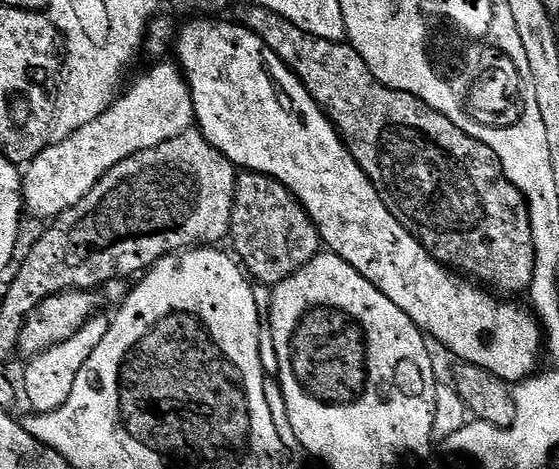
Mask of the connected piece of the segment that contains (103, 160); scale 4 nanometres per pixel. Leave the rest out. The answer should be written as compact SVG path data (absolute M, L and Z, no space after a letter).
M166 63L155 64L158 66L147 77L140 78L126 94L123 92L95 121L80 127L80 131L68 135L68 139L47 145L40 156L25 166L22 173L22 199L29 216L31 213L34 217L46 217L45 219L58 217L64 211L76 207L76 203L80 203L80 199L84 199L84 195L88 195L88 191L92 191L92 187L96 187L96 183L108 171L112 171L116 163L140 151L148 151L160 143L168 143L168 139L176 139L176 135L191 129L195 124L194 104L186 74L177 64L162 64Z

